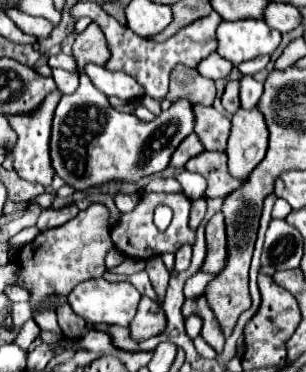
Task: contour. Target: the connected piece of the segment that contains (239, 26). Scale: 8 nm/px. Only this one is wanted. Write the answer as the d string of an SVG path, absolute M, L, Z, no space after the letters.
M236 20L218 26L218 54L234 66L260 54L272 54L280 44L280 32L268 28L264 20Z

